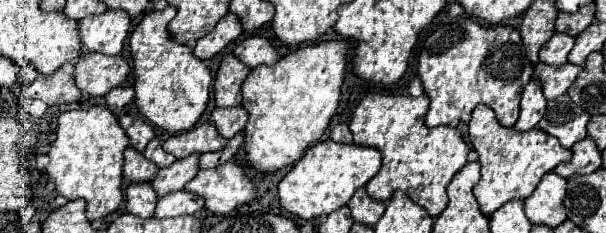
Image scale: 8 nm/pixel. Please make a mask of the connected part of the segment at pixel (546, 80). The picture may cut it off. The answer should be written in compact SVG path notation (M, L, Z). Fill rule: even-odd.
M538 63L534 69L534 75L540 77L540 81L542 81L544 97L556 99L568 91L568 87L574 83L574 77L578 77L580 71L582 71L582 67L572 65L572 63L566 63L560 67Z

